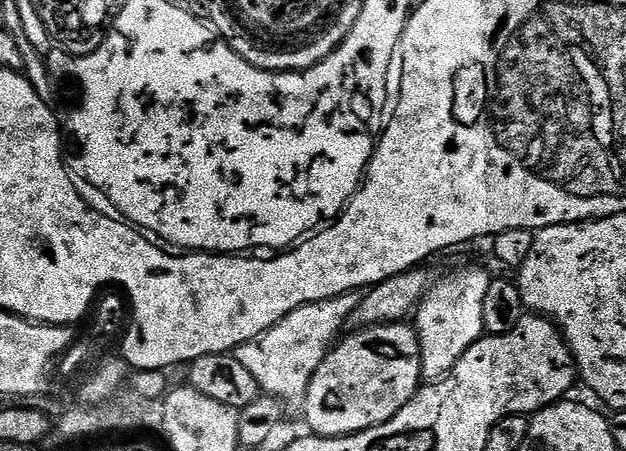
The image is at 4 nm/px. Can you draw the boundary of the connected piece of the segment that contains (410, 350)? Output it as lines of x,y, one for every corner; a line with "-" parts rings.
408,322
383,323
380,327
346,334
325,356
305,390
303,412
309,422
308,430
314,435
353,435
357,431
377,427
395,417
395,413
399,413
399,409
411,401
422,383
421,340

